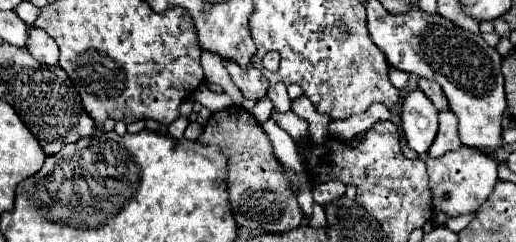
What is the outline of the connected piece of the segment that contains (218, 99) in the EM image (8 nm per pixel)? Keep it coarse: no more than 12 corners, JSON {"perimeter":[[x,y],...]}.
{"perimeter":[[206,85],[194,91],[192,99],[210,111],[232,105],[226,93],[210,91]]}

